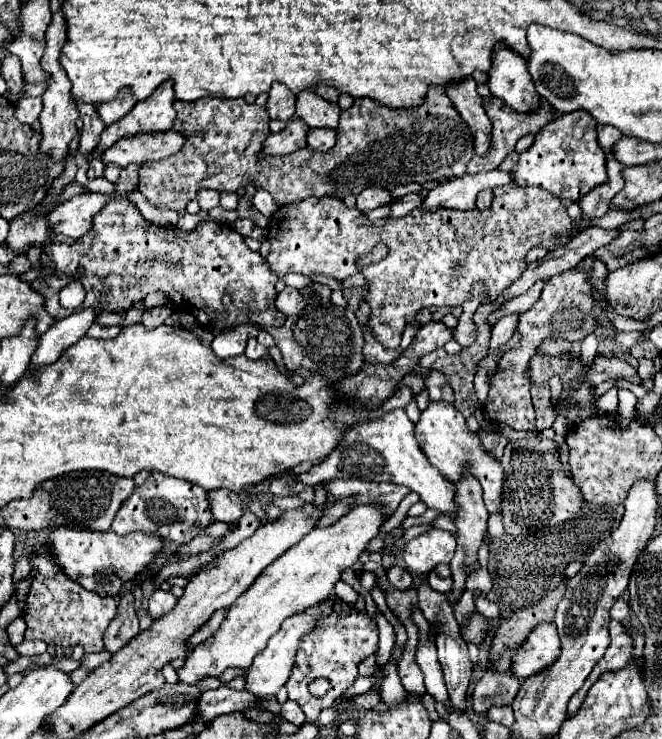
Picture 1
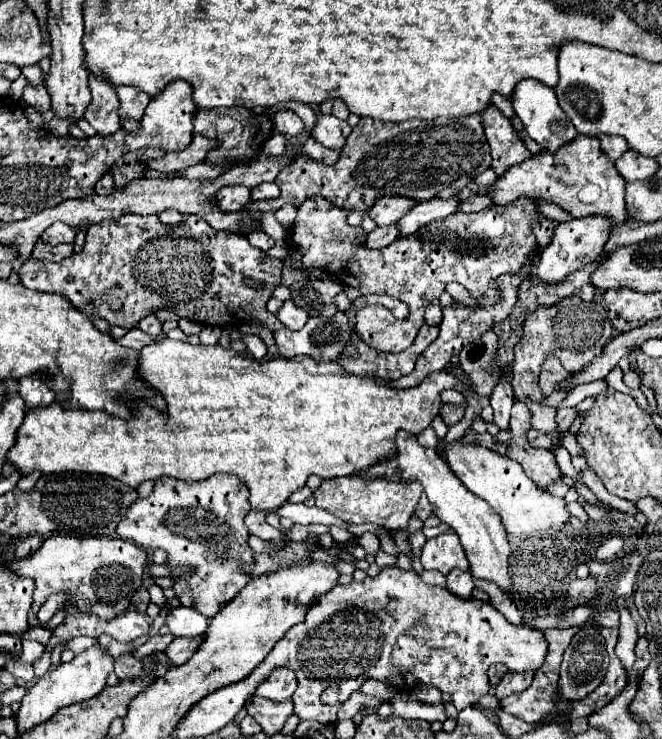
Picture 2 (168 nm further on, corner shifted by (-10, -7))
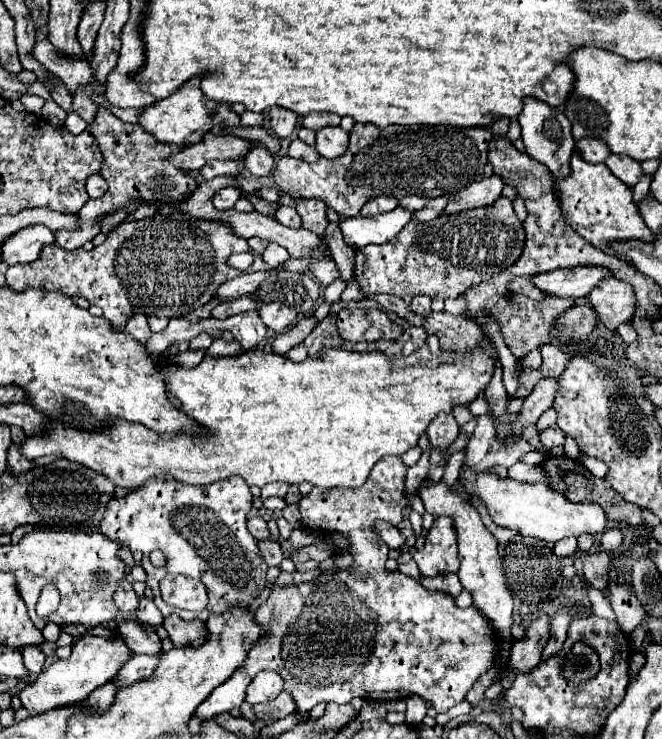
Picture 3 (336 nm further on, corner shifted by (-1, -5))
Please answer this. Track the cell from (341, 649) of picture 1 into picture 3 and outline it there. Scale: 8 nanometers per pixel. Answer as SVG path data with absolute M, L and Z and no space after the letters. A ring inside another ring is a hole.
M385 456L373 466L363 486L327 490L313 488L305 498L301 498L299 510L303 528L317 532L339 532L343 538L347 538L353 566L347 570L325 572L311 582L273 586L269 598L253 616L255 624L263 630L261 638L249 650L245 664L239 666L223 684L219 684L219 688L209 694L209 700L199 704L195 716L211 720L221 712L239 708L245 698L245 688L261 670L275 670L283 676L285 690L293 696L299 712L309 712L319 702L347 704L353 698L389 702L407 698L411 694L433 702L437 712L447 712L455 704L463 702L475 680L493 666L493 636L485 632L485 620L481 620L477 608L457 608L453 596L429 592L415 578L385 570L389 548L375 534L375 522L385 520L395 526L403 520L403 506L409 504L409 498L403 494L405 474L407 466L399 456Z

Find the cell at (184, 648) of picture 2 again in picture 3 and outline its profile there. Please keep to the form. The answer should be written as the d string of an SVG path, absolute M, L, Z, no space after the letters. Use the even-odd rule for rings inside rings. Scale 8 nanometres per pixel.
M133 656L133 660L129 660L129 664L125 664L125 668L117 674L119 676L119 686L131 686L139 680L145 680L159 664L159 656Z

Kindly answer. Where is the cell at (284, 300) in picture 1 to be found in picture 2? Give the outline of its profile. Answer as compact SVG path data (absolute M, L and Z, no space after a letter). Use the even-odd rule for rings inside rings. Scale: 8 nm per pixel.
M286 300L284 306L280 308L280 312L278 312L276 316L278 316L278 320L280 320L286 328L290 328L290 330L302 328L302 326L306 324L306 320L308 320L308 312L302 310L300 306L296 306L292 300Z

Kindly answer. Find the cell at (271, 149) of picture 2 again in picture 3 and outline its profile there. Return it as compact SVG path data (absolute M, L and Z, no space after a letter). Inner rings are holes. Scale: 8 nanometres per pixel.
M255 142L249 156L245 158L245 170L249 170L253 176L269 176L273 168L275 168L275 158L269 156L263 144Z

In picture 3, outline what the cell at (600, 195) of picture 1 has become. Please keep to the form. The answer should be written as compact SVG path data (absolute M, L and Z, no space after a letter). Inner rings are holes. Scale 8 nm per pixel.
M515 278L515 280L509 284L509 292L511 292L511 294L523 294L523 296L527 296L527 298L531 298L531 300L541 300L541 298L545 298L545 294L541 294L541 292L537 292L537 288L533 288L531 278Z

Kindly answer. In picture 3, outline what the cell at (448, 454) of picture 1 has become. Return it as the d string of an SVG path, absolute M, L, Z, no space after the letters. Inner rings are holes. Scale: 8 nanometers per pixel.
M465 472L461 476L461 482L465 484L465 490L471 496L481 496L481 500L487 504L487 510L495 524L505 528L517 528L523 536L533 536L547 542L559 542L561 538L581 534L603 534L607 528L607 516L603 508L595 502L569 502L559 492L553 492L549 486L535 482L535 484L523 484L511 478L499 480L493 474L481 472Z

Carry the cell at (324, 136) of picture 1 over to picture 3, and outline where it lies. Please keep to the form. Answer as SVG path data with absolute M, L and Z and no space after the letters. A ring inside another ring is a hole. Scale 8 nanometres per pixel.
M293 140L291 146L289 146L289 150L287 150L287 154L289 154L291 158L305 160L305 162L317 162L317 160L321 158L319 152L317 152L313 146L309 146L309 144L301 144L301 140Z

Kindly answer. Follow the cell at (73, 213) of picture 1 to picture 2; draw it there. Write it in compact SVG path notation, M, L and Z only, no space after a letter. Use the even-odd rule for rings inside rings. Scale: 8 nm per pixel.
M54 222L54 224L46 230L46 234L42 234L42 240L48 242L48 244L52 244L52 246L56 246L56 244L60 244L60 242L64 242L64 244L74 244L76 234L82 232L84 228L86 228L84 224L80 224L80 226L66 226L64 222Z

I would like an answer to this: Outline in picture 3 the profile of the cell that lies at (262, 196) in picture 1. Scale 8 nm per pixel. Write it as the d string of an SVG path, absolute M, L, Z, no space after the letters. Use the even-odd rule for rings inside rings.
M281 206L277 210L277 220L289 228L299 228L301 226L301 218L297 214L295 208L289 208L289 206Z

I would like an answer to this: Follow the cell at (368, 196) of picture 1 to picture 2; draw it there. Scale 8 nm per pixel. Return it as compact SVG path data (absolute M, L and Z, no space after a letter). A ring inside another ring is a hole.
M386 196L386 198L378 198L378 202L374 202L374 206L368 210L368 214L378 226L388 226L388 224L404 218L414 208L414 204L416 202L412 198Z

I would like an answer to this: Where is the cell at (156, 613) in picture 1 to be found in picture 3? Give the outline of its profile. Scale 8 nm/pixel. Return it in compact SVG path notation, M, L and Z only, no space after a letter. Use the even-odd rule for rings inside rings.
M169 616L165 618L165 630L169 632L169 638L173 642L175 648L183 648L183 646L193 646L199 648L205 644L205 636L207 636L207 628L201 620L191 620L185 622L179 616Z

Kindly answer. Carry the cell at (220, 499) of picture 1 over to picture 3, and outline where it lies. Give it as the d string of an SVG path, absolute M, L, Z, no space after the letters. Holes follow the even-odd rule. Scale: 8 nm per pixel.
M253 516L247 520L247 528L249 532L257 538L257 540L277 540L269 534L269 528L267 528L267 522L261 518L261 516Z

